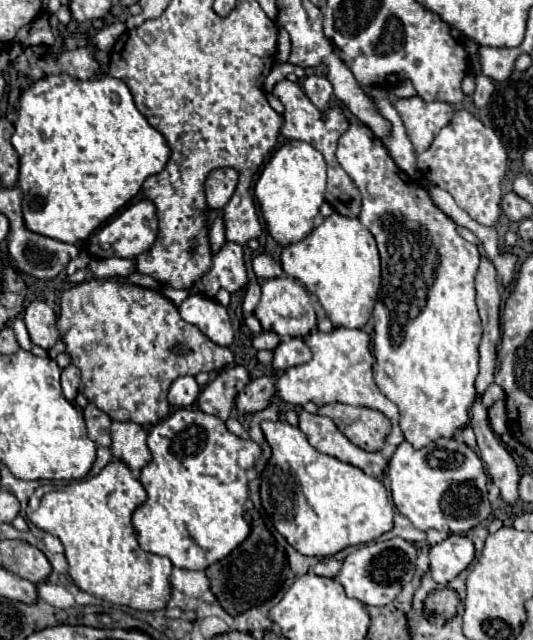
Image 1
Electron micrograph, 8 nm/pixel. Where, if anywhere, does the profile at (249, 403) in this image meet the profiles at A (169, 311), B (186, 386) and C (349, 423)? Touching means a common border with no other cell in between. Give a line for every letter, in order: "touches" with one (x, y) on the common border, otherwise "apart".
A: apart
B: apart
C: apart

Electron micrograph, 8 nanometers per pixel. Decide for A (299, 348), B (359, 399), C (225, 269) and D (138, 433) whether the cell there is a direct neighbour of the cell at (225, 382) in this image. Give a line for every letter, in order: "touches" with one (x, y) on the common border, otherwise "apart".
A: apart
B: apart
C: apart
D: apart

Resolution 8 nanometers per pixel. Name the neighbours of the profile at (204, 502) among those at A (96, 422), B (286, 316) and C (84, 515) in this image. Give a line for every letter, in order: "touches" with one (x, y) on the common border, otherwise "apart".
A: apart
B: apart
C: touches (135, 531)

